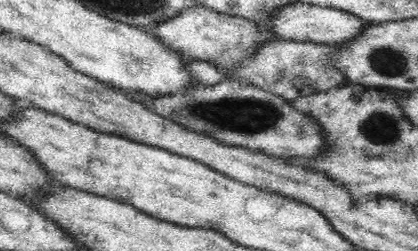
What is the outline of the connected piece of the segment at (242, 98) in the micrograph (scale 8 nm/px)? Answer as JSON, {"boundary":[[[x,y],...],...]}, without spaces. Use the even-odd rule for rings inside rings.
{"boundary":[[[234,78],[220,79],[212,86],[196,84],[184,92],[158,96],[139,90],[122,89],[113,84],[108,84],[108,87],[127,94],[152,113],[224,145],[244,147],[286,160],[288,157],[312,158],[324,144],[324,135],[320,136],[320,125],[312,117],[296,111],[284,97]]]}

